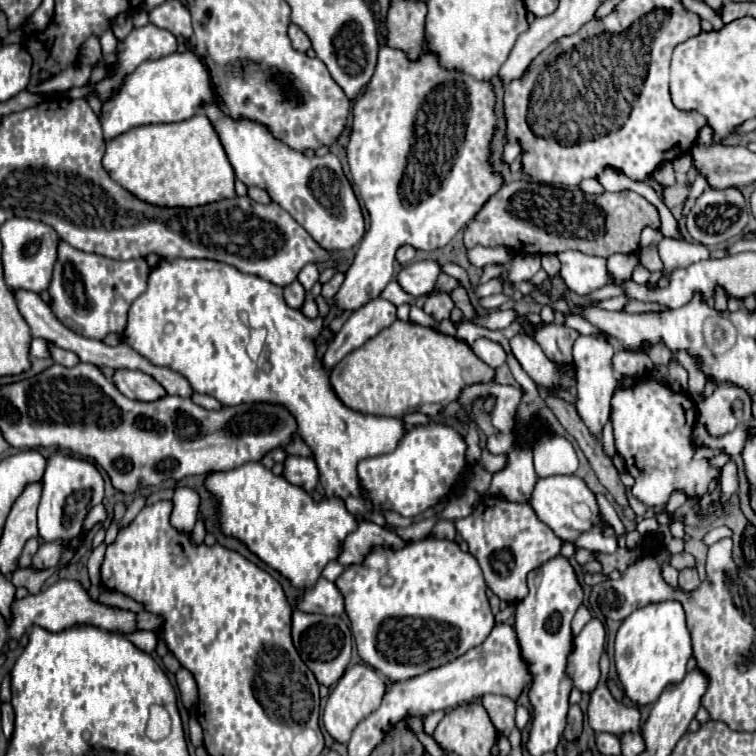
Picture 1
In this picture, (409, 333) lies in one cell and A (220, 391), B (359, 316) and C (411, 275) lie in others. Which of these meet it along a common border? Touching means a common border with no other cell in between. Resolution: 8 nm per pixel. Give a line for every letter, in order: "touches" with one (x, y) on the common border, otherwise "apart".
A: touches (355, 409)
B: touches (364, 342)
C: apart

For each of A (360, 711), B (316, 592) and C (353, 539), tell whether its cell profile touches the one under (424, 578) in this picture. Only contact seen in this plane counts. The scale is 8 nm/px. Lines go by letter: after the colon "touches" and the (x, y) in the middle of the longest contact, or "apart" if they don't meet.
A: touches (374, 668)
B: touches (341, 597)
C: touches (372, 547)

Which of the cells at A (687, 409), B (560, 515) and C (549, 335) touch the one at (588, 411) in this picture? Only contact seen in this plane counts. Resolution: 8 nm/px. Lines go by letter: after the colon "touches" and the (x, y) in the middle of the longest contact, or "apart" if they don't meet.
A: touches (610, 401)
B: apart
C: touches (572, 348)

